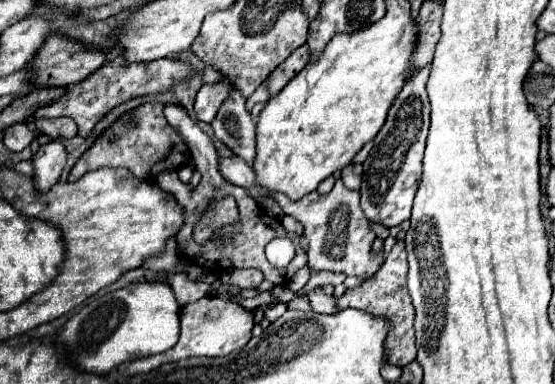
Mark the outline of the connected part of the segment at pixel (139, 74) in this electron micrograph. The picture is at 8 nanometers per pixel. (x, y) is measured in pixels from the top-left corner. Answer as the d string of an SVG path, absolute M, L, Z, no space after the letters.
M115 55L115 57L107 59L95 73L85 77L81 83L71 85L55 103L37 109L37 113L33 117L35 119L71 117L77 123L77 135L87 137L91 133L91 129L95 127L95 123L107 111L111 111L115 105L125 103L139 95L161 93L161 91L169 89L175 81L181 81L193 73L195 71L187 63L177 61L177 59L157 59L157 61L149 61L149 63L127 63L123 55Z

